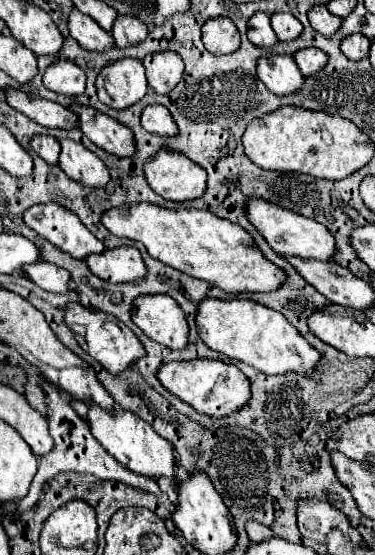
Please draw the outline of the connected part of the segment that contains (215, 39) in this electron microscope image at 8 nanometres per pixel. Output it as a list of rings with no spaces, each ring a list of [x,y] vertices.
[[[212,17],[202,25],[202,41],[210,53],[226,55],[240,47],[240,33],[228,17]]]

